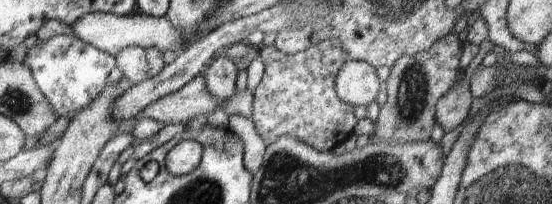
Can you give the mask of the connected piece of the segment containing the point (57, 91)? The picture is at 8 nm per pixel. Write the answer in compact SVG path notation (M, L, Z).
M65 35L41 41L27 49L23 65L29 67L33 81L55 111L57 119L69 117L73 119L83 107L93 103L107 86L109 73L115 69L117 61L114 55L95 49L92 45L77 39L75 36Z

